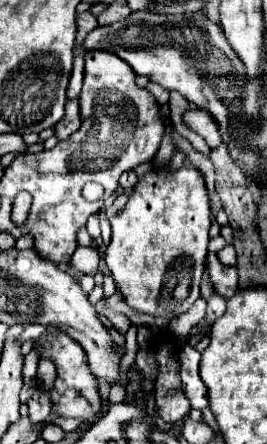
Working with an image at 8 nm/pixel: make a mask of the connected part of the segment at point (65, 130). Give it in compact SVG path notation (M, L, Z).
M71 99L71 101L67 101L65 117L55 125L55 135L57 135L57 139L61 139L61 141L63 141L63 139L71 137L79 127L81 127L79 101L77 101L77 99Z

